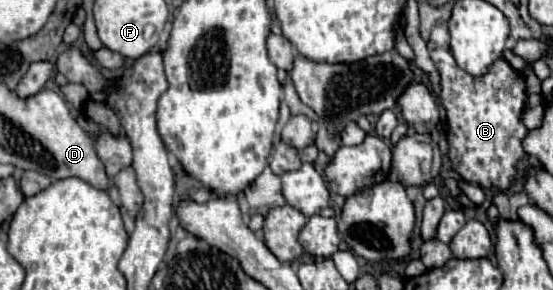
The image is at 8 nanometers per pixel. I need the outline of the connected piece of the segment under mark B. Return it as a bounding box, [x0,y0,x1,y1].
[428,42,528,190]

